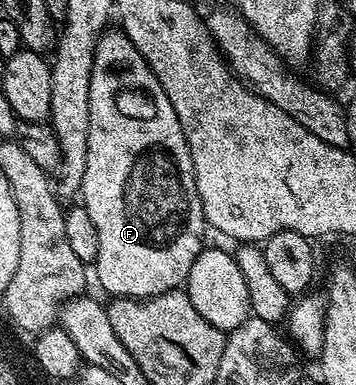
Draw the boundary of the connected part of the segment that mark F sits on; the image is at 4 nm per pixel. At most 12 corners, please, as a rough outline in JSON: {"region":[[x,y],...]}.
{"region":[[122,30],[95,44],[81,206],[111,298],[186,285],[193,158]]}

